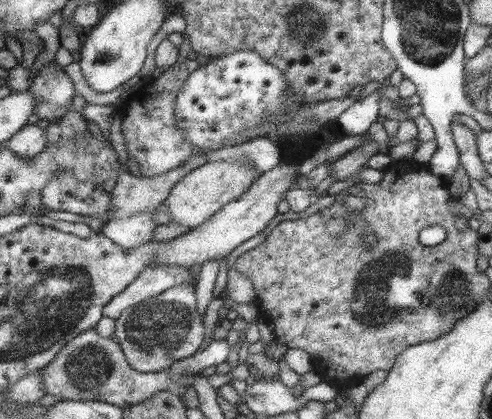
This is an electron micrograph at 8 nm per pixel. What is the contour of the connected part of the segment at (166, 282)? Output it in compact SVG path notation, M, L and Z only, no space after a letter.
M176 264L150 266L131 286L108 302L103 315L105 318L117 320L125 309L139 304L142 300L156 297L168 288L182 284L193 285L195 288L196 281L193 281L191 273L189 268Z

